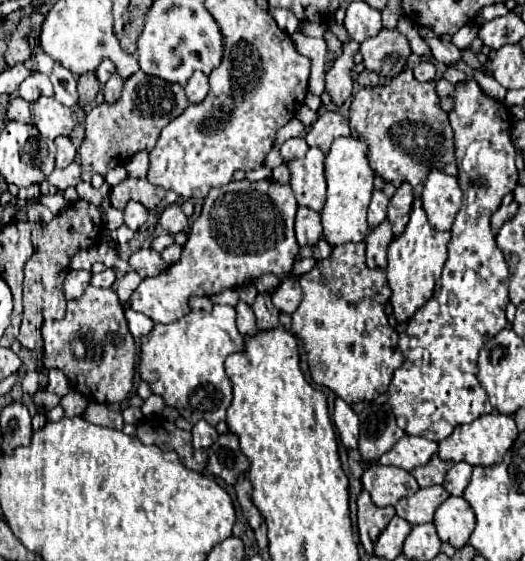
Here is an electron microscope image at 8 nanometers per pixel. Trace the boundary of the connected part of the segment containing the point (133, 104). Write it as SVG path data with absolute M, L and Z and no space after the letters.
M143 70L129 76L123 84L121 98L113 104L99 104L87 112L85 140L79 148L81 178L91 180L93 174L107 174L115 166L125 166L133 154L145 150L151 152L161 130L189 106L183 86L149 76Z

